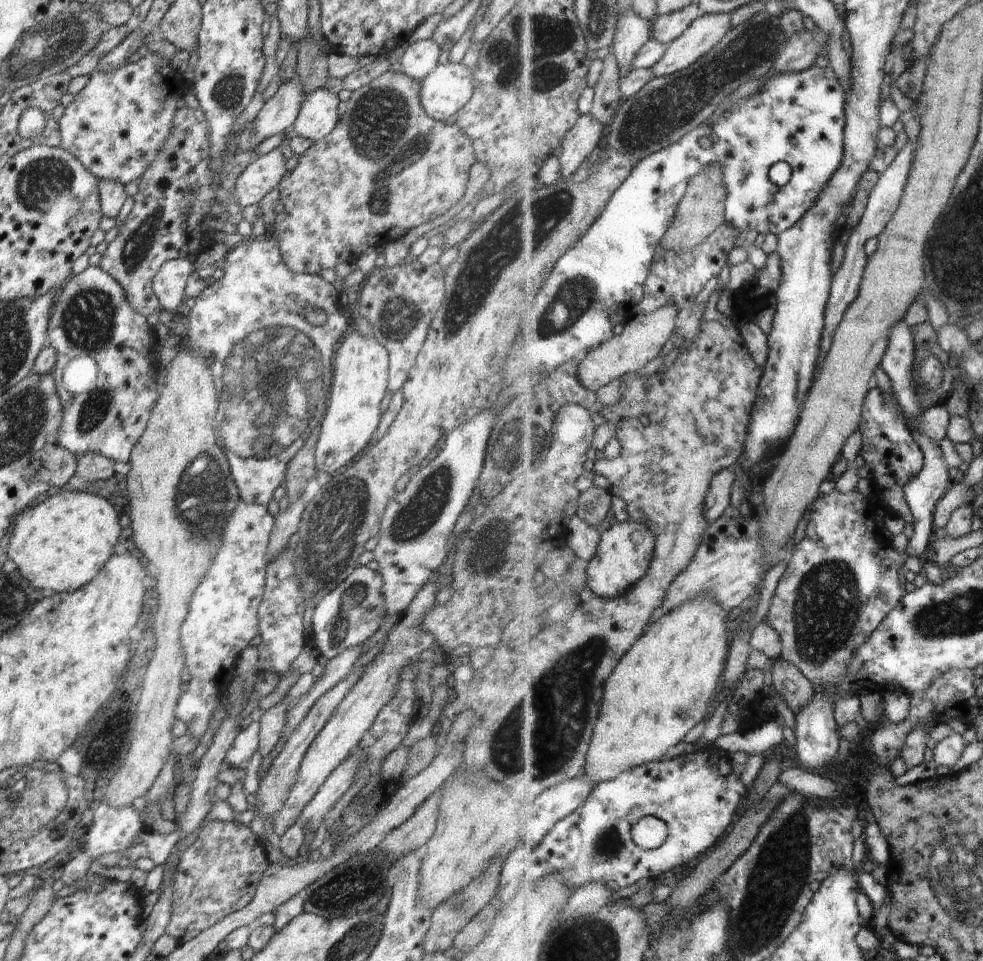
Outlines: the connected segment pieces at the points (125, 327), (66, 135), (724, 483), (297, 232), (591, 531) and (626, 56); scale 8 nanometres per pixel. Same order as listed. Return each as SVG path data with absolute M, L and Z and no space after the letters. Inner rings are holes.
M89 265L82 274L72 276L59 290L49 317L47 329L50 346L56 350L56 365L51 376L55 382L56 392L62 404L62 424L56 432L56 444L68 450L70 454L79 458L86 452L98 452L113 463L130 461L134 446L144 435L152 408L160 396L161 387L155 382L154 354L152 354L152 338L147 318L136 314L120 284L113 280L102 268ZM78 356L90 356L98 364L98 378L96 386L88 392L72 394L63 384L63 373L66 366Z
M150 52L150 54L144 57L136 57L133 61L122 66L122 68L114 68L114 70L106 70L106 72L100 70L100 68L96 68L89 75L90 80L88 84L74 96L72 103L66 107L62 117L57 120L58 132L60 132L60 147L69 154L72 154L98 180L114 180L114 182L120 182L122 186L126 186L126 184L142 178L148 168L150 168L150 164L160 156L160 152L164 148L164 142L166 142L166 138L172 132L172 118L178 112L178 100L182 100L186 94L186 90L191 88L188 75L174 70L170 64L170 58L164 58L156 54L156 52Z
M724 470L715 477L706 500L706 518L709 521L717 521L732 507L734 482L736 482L734 470Z
M401 71L386 72L380 78L372 80L370 84L362 86L350 96L346 104L348 107L346 113L339 118L336 128L324 140L312 144L304 154L298 157L298 166L292 172L287 172L282 176L277 189L280 191L280 202L284 206L284 212L274 218L274 224L276 224L276 238L278 238L282 261L291 272L318 275L320 270L334 271L334 268L342 262L355 263L372 244L382 249L391 240L403 238L412 228L418 228L420 224L426 224L444 216L450 208L460 203L466 192L466 184L468 184L468 170L472 164L477 162L472 140L463 134L456 124L445 124L444 121L430 118L419 103L420 88L420 81L409 78Z
M576 514L572 518L569 532L568 545L585 565L589 565L599 552L603 536L602 530L600 527L588 524L584 518Z
M635 6L628 8L622 18L617 18L614 51L619 60L623 76L633 72L632 64L638 52L648 43L652 36L653 24L636 12Z

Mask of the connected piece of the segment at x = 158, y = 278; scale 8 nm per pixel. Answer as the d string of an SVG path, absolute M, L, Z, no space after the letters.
M173 259L164 262L153 279L153 292L162 309L181 313L186 301L185 292L188 278L192 275L192 259Z

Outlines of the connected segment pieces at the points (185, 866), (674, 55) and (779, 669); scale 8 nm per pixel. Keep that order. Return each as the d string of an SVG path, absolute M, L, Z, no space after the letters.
M212 820L204 824L196 842L181 854L176 874L174 874L174 894L170 906L170 922L166 926L166 934L184 944L199 936L204 930L215 926L224 916L245 908L254 899L258 884L262 880L266 868L269 866L265 844L254 835L247 821Z
M705 14L683 36L672 42L666 56L652 68L655 78L672 76L708 55L732 30L733 14Z
M776 660L773 680L779 692L785 698L789 708L798 714L802 712L814 698L817 689L810 678L788 660Z

